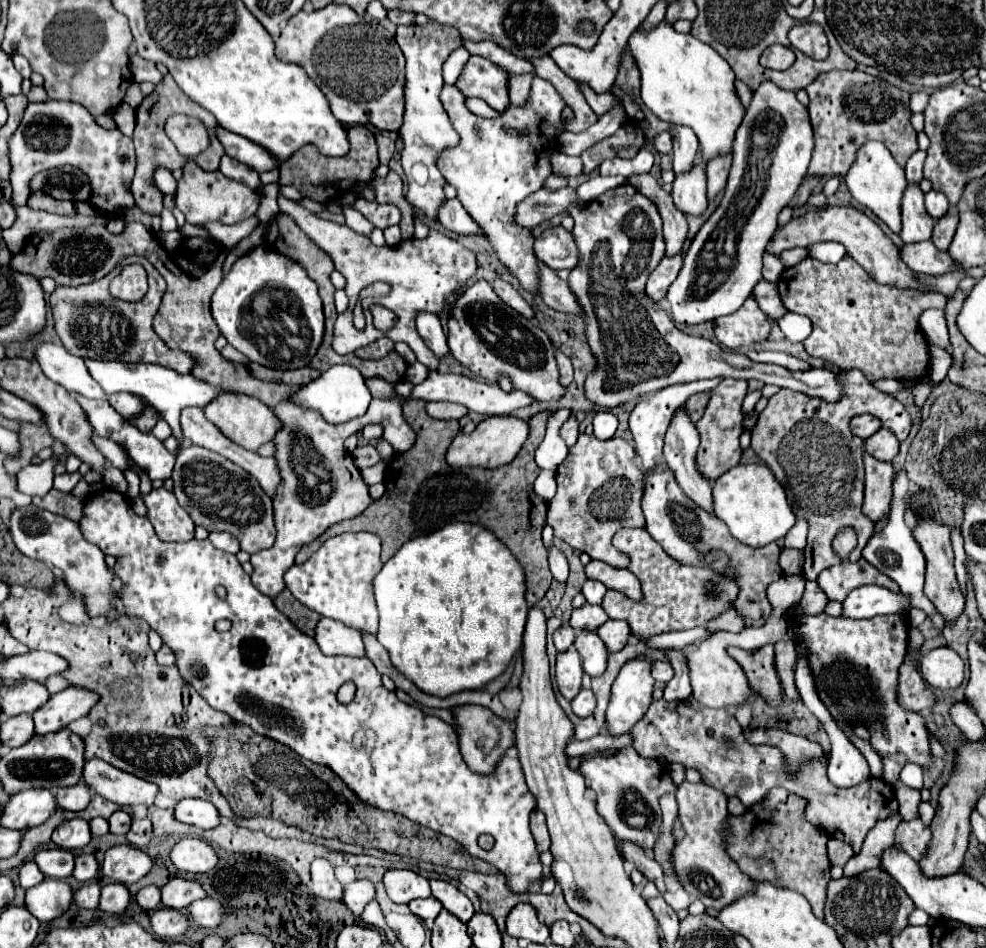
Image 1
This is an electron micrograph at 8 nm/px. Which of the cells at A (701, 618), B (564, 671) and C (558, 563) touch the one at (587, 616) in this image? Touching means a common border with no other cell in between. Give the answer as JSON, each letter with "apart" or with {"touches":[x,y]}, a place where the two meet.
{"A":{"touches":[604,611]},"B":"apart","C":"apart"}

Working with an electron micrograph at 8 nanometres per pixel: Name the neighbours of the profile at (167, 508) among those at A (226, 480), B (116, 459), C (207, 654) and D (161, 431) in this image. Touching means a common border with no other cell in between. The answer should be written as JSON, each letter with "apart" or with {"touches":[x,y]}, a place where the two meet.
{"A":{"touches":[183,508]},"B":"apart","C":{"touches":[164,540]},"D":"apart"}

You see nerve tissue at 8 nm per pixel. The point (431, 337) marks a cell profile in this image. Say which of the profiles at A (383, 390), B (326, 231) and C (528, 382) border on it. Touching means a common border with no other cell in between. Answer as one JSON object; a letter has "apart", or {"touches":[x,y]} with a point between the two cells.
{"A":"apart","B":{"touches":[421,336]},"C":{"touches":[447,343]}}

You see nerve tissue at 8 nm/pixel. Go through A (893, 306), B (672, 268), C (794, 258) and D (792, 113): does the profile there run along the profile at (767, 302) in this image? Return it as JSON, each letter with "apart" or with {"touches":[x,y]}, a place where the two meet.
{"A":{"touches":[780,297]},"B":"apart","C":"apart","D":{"touches":[754,287]}}

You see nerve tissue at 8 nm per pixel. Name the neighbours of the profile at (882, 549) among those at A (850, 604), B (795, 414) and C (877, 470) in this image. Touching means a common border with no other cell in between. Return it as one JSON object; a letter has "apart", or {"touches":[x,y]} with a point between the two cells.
{"A":{"touches":[907,596]},"B":{"touches":[865,545]},"C":{"touches":[891,496]}}

